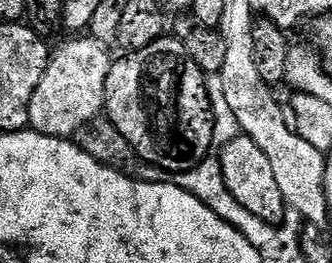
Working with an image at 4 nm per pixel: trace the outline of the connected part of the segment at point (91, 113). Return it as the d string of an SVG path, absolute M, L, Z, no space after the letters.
M83 38L56 49L29 105L30 129L53 137L70 137L77 128L73 122L88 127L100 115L97 113L106 109L105 85L111 82L110 69L108 52Z

